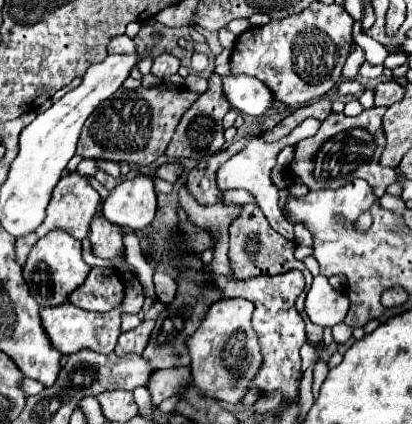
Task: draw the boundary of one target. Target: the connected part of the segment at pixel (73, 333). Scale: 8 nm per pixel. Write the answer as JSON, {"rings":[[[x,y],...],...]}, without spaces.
{"rings":[[[62,303],[56,307],[44,307],[40,309],[40,317],[42,317],[42,325],[52,341],[52,345],[60,351],[60,353],[74,353],[82,347],[92,349],[96,353],[112,353],[116,339],[120,335],[120,309],[108,311],[108,313],[94,313],[94,311],[86,311],[86,309],[78,309],[72,303]]]}

